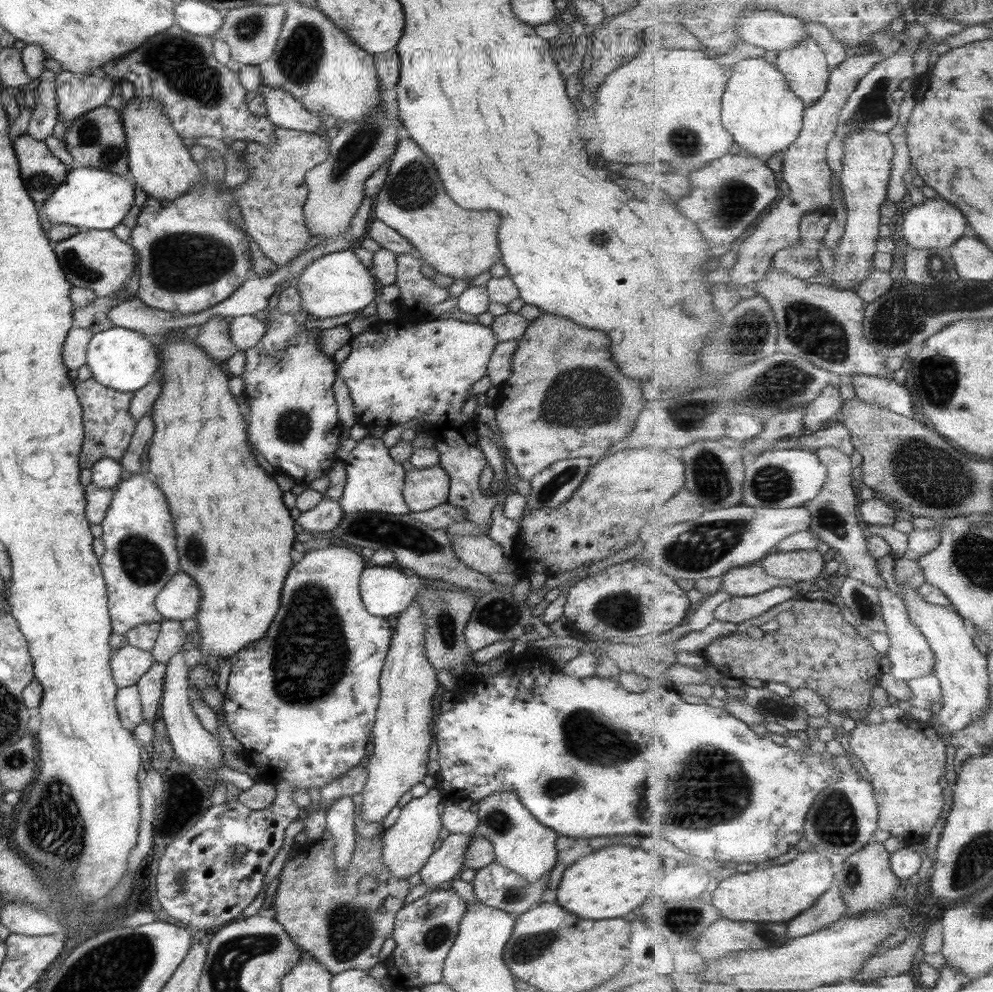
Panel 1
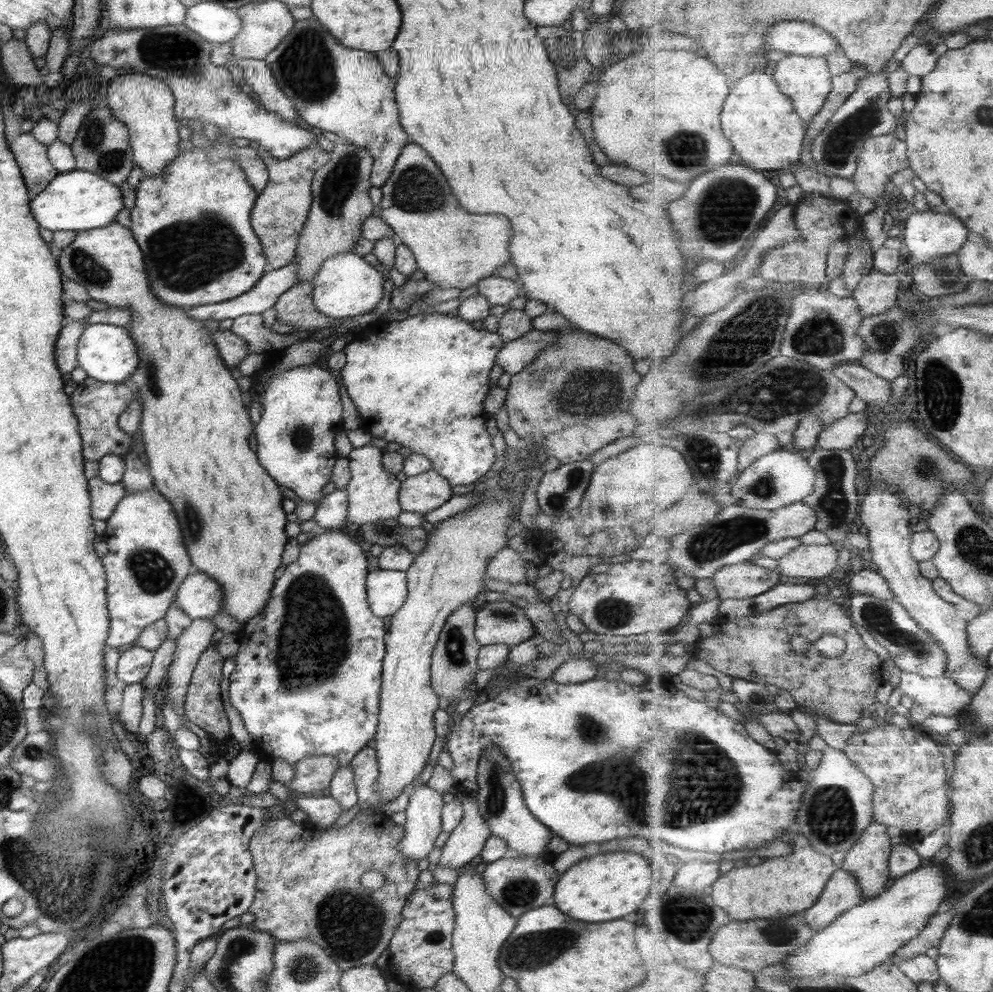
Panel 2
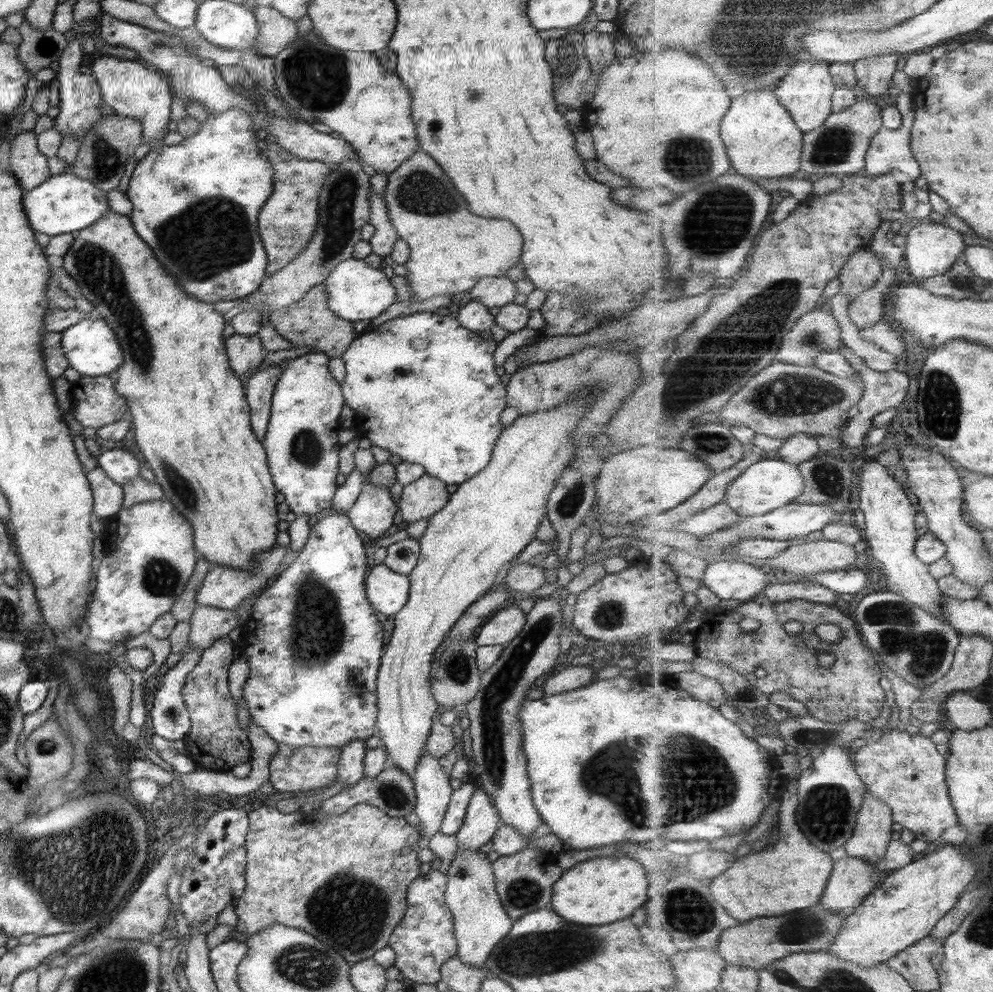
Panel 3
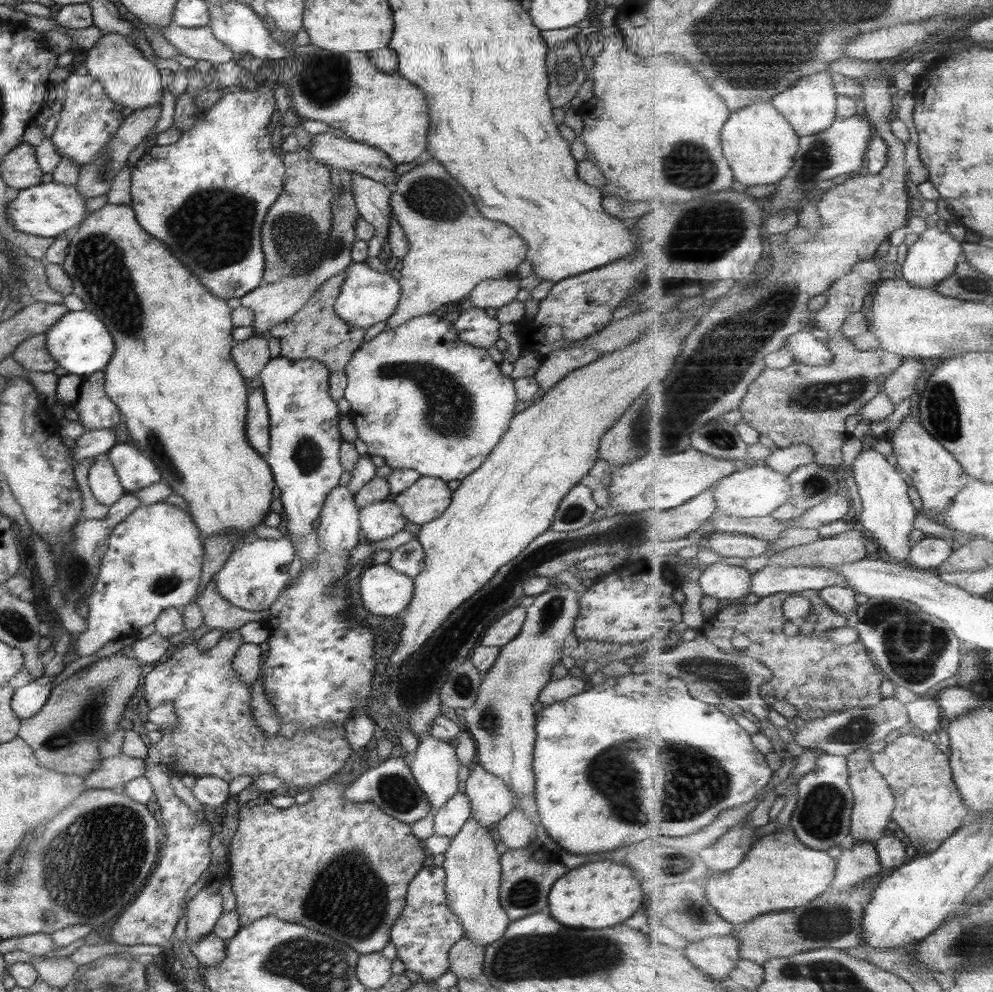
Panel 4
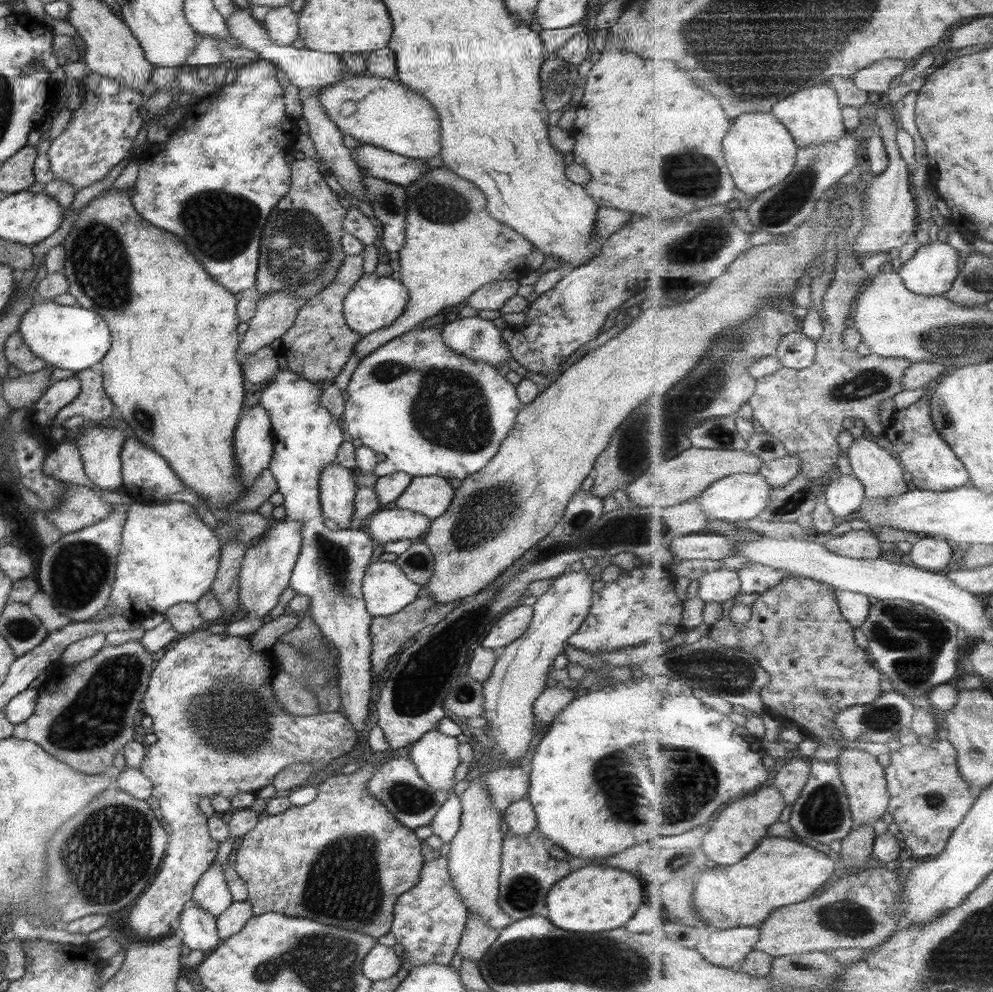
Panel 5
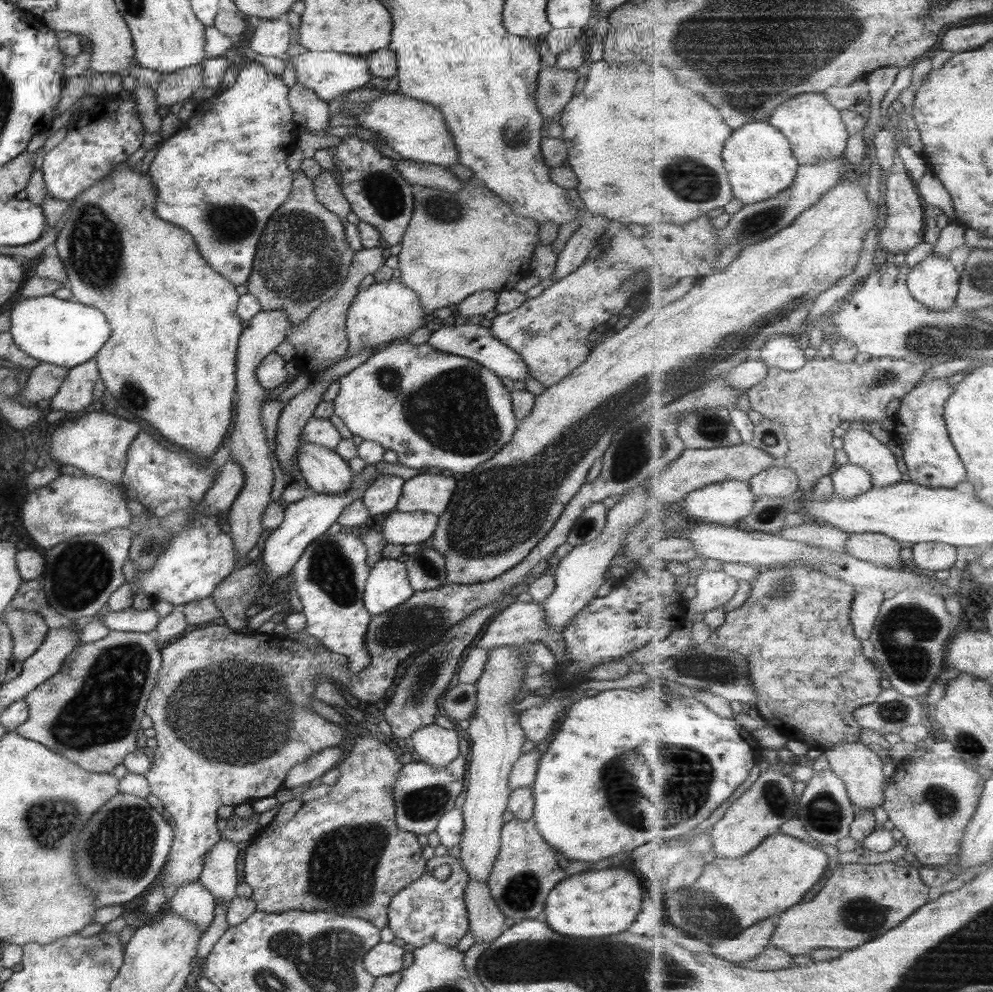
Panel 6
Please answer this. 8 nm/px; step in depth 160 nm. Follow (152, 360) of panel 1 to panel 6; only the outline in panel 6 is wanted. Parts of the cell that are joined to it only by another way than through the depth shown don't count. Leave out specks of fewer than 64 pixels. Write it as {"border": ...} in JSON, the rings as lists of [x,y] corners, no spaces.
{"border":[[[53,295],[16,297],[9,303],[9,329],[13,342],[27,356],[41,363],[73,368],[94,358],[108,339],[109,328],[97,308],[85,306],[72,299],[59,299]]]}

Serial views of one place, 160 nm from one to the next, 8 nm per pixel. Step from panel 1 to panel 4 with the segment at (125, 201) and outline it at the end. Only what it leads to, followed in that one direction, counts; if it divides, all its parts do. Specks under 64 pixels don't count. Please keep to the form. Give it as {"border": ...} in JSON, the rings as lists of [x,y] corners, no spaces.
{"border":[[[52,181],[39,183],[29,188],[21,189],[15,198],[6,202],[5,214],[7,220],[16,231],[43,238],[59,238],[66,232],[74,231],[78,224],[87,216],[84,211],[85,198],[79,196],[75,185],[65,186],[64,184],[55,184]]]}

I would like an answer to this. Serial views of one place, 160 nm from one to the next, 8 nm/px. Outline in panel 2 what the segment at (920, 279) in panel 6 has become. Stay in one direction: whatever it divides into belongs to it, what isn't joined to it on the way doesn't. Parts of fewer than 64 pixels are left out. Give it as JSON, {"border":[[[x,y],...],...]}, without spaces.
{"border":[[[930,210],[911,213],[904,223],[904,230],[904,246],[910,251],[912,261],[916,264],[927,264],[934,258],[957,253],[971,237],[968,225],[959,220],[959,217]]]}

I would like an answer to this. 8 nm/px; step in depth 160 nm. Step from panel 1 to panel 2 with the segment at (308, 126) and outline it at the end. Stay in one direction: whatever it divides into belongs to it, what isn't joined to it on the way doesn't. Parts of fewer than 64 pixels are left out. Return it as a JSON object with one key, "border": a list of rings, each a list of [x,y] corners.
{"border":[[[231,54],[223,66],[235,65],[244,72],[244,80],[252,92],[257,93],[259,105],[267,112],[273,112],[275,116],[296,124],[298,116],[291,101],[283,95],[281,89],[276,85],[271,74],[269,65],[264,59],[244,59]]]}

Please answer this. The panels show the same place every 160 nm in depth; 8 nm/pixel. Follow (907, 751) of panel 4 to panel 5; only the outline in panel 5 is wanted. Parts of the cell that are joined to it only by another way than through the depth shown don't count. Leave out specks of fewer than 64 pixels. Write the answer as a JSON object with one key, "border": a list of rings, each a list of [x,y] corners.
{"border":[[[947,738],[934,739],[933,744],[927,746],[903,745],[889,752],[890,764],[885,768],[892,799],[888,813],[905,836],[904,842],[914,859],[925,860],[941,854],[948,847],[950,836],[976,803],[977,792],[971,794],[971,785],[960,771],[956,754]]]}

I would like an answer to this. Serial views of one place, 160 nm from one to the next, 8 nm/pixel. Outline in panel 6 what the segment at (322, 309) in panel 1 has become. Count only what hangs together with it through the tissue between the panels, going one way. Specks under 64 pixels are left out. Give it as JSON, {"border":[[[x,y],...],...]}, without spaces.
{"border":[[[398,280],[370,284],[367,288],[358,291],[348,308],[345,321],[348,345],[346,353],[342,357],[339,357],[337,361],[349,358],[354,354],[359,354],[366,348],[380,348],[389,343],[398,342],[401,344],[402,342],[406,342],[407,336],[411,332],[415,332],[417,328],[429,326],[428,324],[424,325],[425,315],[426,312],[420,305],[417,293],[413,292],[410,288],[405,288],[405,285],[402,285]]]}

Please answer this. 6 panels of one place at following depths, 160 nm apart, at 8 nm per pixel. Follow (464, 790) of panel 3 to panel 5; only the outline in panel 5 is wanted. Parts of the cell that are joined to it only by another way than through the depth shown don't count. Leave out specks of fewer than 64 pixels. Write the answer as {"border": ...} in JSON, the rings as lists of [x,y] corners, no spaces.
{"border":[[[453,792],[448,793],[448,799],[432,818],[429,828],[432,835],[440,838],[442,842],[449,842],[457,832],[460,825],[460,800]]]}

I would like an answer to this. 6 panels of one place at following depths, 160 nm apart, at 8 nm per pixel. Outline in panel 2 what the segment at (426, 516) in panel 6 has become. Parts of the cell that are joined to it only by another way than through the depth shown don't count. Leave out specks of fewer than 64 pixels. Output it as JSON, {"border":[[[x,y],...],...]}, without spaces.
{"border":[[[365,444],[361,447],[352,448],[346,456],[350,470],[350,479],[345,490],[348,496],[348,507],[345,524],[347,528],[365,526],[373,524],[378,520],[396,518],[397,522],[405,528],[420,526],[424,520],[424,515],[411,512],[402,512],[398,501],[398,488],[400,482],[395,479],[395,475],[383,470],[380,460],[383,449],[374,445]]]}

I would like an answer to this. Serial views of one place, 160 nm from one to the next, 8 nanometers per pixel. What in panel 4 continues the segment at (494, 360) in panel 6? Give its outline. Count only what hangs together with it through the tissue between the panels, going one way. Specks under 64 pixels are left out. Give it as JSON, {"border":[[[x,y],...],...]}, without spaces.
{"border":[[[471,307],[463,311],[456,320],[451,322],[457,338],[469,346],[489,348],[498,339],[497,328],[500,325],[484,311]]]}

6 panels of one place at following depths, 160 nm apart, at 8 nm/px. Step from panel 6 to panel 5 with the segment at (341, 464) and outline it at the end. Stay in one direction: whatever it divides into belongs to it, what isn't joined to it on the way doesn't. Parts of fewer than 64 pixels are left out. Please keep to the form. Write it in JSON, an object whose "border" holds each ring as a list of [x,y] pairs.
{"border":[[[329,463],[321,467],[318,476],[321,514],[337,522],[342,534],[349,534],[356,526],[351,520],[356,487],[353,483],[352,472],[339,463]]]}

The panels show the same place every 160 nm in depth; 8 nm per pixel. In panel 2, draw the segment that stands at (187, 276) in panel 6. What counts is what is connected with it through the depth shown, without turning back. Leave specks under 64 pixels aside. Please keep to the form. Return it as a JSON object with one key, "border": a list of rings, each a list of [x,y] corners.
{"border":[[[114,220],[101,228],[92,228],[92,230],[80,231],[76,238],[65,248],[62,249],[57,261],[58,270],[61,275],[65,275],[69,280],[80,284],[87,291],[87,296],[91,300],[103,302],[108,308],[126,308],[130,319],[126,324],[126,330],[129,330],[129,338],[133,341],[135,354],[137,354],[137,364],[133,369],[133,374],[129,380],[135,384],[138,401],[141,405],[141,418],[139,430],[141,430],[142,444],[147,460],[149,474],[152,476],[153,489],[157,491],[169,503],[173,504],[173,512],[178,520],[179,528],[182,530],[182,543],[185,545],[187,554],[192,562],[192,570],[205,573],[205,576],[213,578],[221,586],[223,594],[223,603],[221,611],[233,618],[240,624],[240,630],[255,616],[261,612],[261,608],[267,604],[269,592],[273,588],[273,571],[279,568],[281,564],[281,554],[285,551],[288,538],[285,536],[283,527],[287,520],[285,512],[281,509],[282,496],[278,484],[275,484],[259,464],[255,454],[249,450],[249,436],[254,433],[254,424],[250,421],[248,409],[241,403],[241,394],[236,381],[233,380],[228,367],[226,367],[218,356],[218,350],[212,341],[212,334],[205,329],[203,321],[195,320],[190,317],[184,308],[173,305],[163,304],[155,295],[152,294],[145,264],[143,264],[143,255],[139,250],[131,232],[128,228],[121,226]]]}

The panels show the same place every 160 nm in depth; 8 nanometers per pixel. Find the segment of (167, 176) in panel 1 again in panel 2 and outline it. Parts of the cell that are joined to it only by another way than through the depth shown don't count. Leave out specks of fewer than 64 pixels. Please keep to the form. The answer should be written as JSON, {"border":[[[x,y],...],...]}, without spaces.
{"border":[[[118,73],[107,82],[103,105],[113,118],[127,128],[133,163],[141,170],[142,176],[161,176],[165,166],[171,164],[171,160],[179,153],[179,126],[173,115],[175,104],[171,89],[162,80],[152,76]]]}

